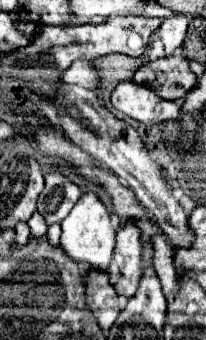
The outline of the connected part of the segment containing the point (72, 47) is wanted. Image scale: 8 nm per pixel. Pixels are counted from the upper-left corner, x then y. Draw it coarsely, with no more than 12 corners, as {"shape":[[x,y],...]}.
{"shape":[[115,16],[99,24],[19,24],[57,68],[113,52],[141,56],[161,18]]}

